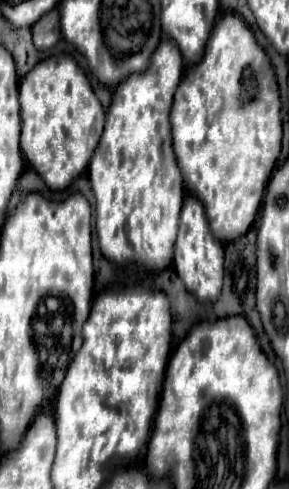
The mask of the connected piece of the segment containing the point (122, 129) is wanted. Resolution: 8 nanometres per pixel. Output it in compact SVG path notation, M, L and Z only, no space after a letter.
M162 38L158 48L154 50L148 66L144 72L138 72L138 74L130 74L126 76L112 92L112 102L108 106L108 112L106 112L106 126L104 126L104 134L100 138L100 144L96 146L94 154L92 154L92 160L90 160L90 166L88 166L88 174L90 174L90 184L92 184L92 190L94 190L94 196L96 196L96 232L98 232L98 242L100 242L100 250L104 256L108 256L110 260L114 262L120 262L120 264L126 264L126 262L138 262L150 270L160 270L160 268L168 268L172 264L172 254L174 254L174 238L176 238L176 232L178 232L178 216L180 216L180 208L182 208L182 202L184 202L184 180L182 180L182 174L180 174L180 168L178 168L178 162L176 162L176 154L174 154L174 148L172 148L172 134L170 134L170 102L174 98L174 90L178 88L178 78L182 78L182 68L184 66L184 60L182 60L182 54L178 54L178 46L174 46L174 42L170 42L170 38Z

